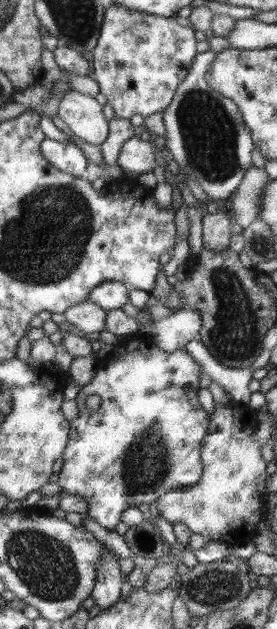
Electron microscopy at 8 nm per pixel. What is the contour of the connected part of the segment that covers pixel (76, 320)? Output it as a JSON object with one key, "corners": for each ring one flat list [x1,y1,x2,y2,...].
{"corners":[[89,299,65,309,63,316,67,324,75,326,85,334,104,330,106,312]]}

